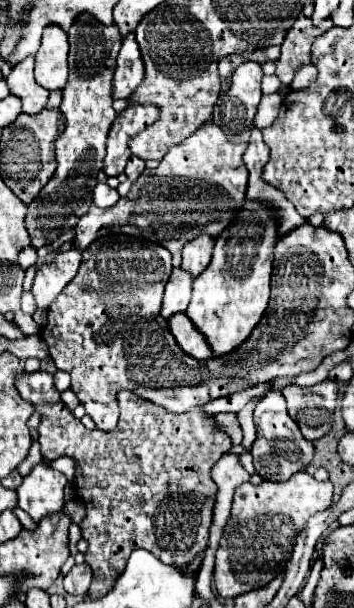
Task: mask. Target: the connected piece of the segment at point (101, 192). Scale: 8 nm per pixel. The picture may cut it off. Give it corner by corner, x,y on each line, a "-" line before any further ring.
97,183
93,189
93,203
101,209
109,209
119,201
119,193
111,189
107,183

